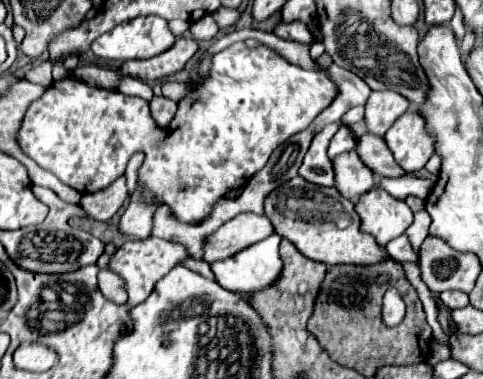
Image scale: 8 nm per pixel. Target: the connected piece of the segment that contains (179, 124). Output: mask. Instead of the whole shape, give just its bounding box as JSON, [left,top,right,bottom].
[18,42,338,222]

